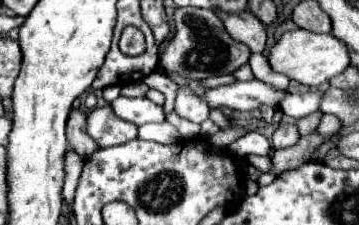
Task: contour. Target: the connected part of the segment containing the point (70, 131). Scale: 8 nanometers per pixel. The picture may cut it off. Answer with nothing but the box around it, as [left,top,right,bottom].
[67,109,97,159]

